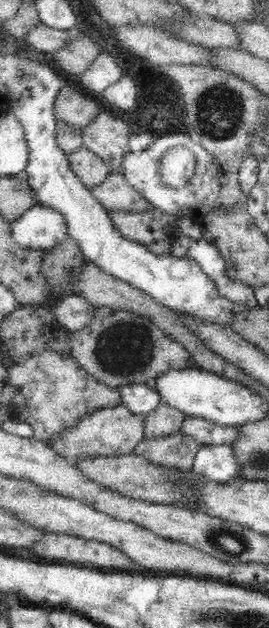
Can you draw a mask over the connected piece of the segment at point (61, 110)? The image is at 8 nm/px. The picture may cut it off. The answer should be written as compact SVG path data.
M61 88L54 103L55 118L80 129L86 128L98 116L98 104L76 92L74 88Z

